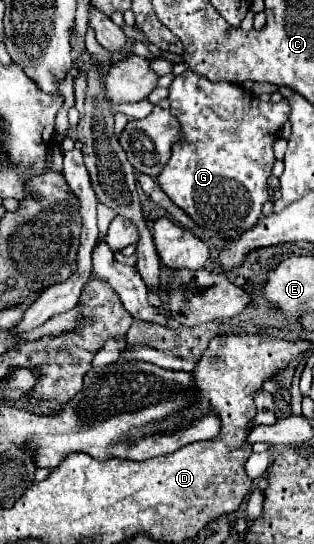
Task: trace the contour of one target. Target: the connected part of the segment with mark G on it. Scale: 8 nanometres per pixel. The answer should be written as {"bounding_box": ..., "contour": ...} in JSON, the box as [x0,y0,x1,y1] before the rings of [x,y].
{"bounding_box":[157,70,289,238],"contour":[[[187,70],[177,76],[171,84],[171,114],[181,122],[183,140],[173,146],[169,162],[157,176],[159,186],[167,196],[185,210],[205,232],[219,234],[223,238],[235,238],[245,230],[253,228],[261,218],[261,206],[269,200],[267,178],[275,162],[273,144],[279,130],[289,120],[289,100],[279,104],[263,102],[253,94],[247,94],[241,86],[229,82],[209,82],[207,78]]]}

